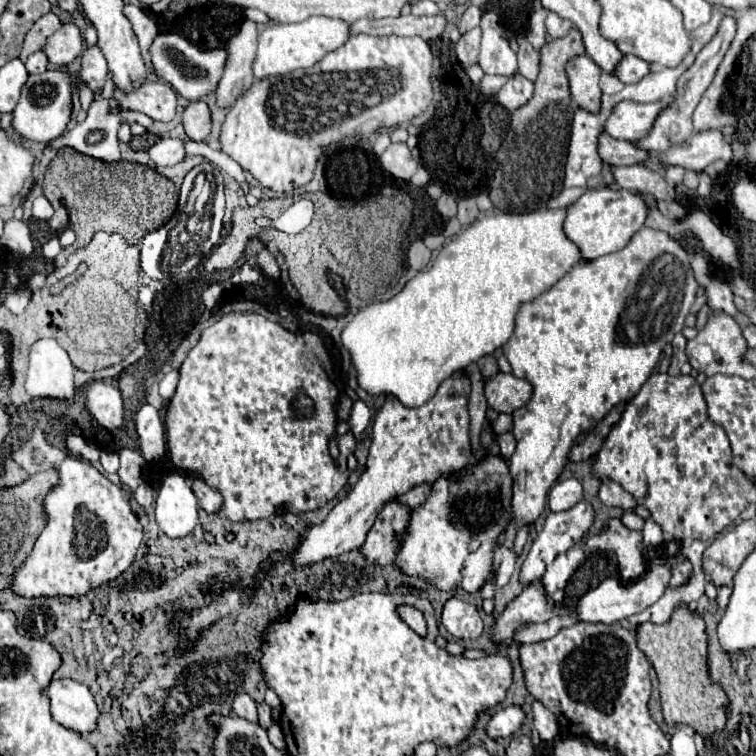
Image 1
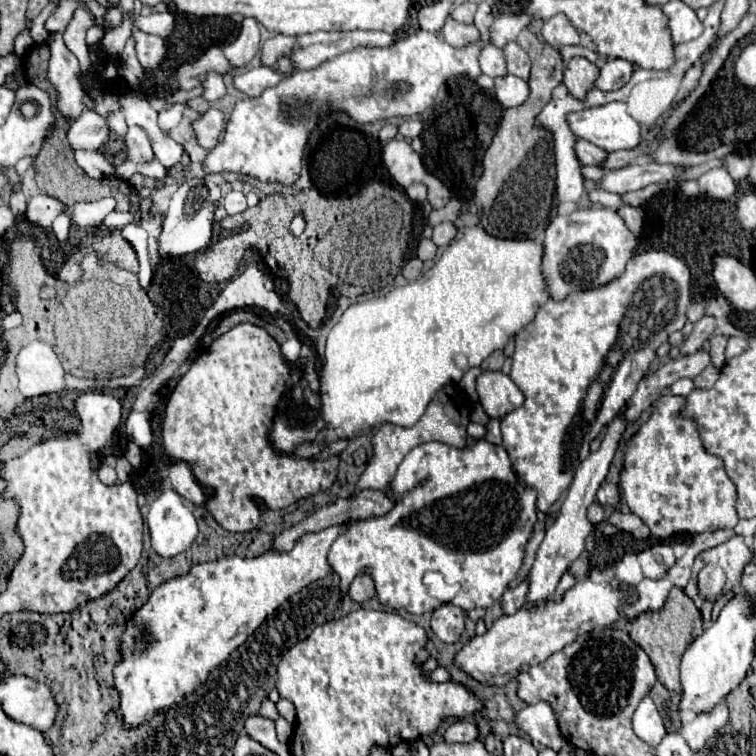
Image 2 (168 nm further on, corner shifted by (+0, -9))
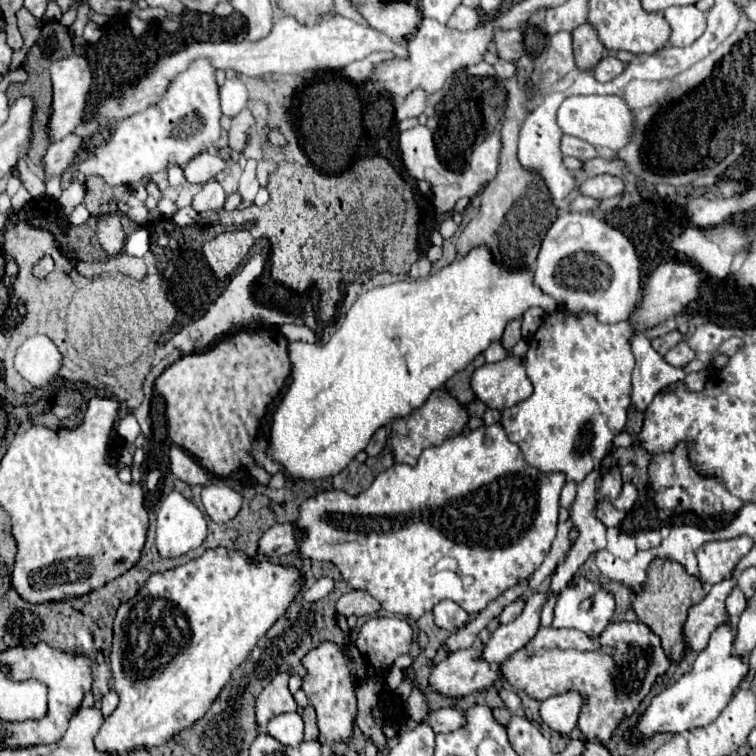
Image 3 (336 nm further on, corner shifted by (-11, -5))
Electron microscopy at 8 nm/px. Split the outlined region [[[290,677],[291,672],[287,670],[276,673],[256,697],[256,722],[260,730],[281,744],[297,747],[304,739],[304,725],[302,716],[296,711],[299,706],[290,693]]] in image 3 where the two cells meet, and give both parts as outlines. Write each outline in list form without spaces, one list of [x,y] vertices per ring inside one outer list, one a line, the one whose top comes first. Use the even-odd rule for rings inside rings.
[[[287,670],[276,673],[256,697],[256,722],[260,730],[264,730],[270,720],[280,714],[297,712],[299,706],[289,689],[290,677],[291,672]]]
[[[291,712],[280,714],[270,720],[264,731],[281,744],[297,747],[304,739],[303,729],[302,716],[298,712]]]

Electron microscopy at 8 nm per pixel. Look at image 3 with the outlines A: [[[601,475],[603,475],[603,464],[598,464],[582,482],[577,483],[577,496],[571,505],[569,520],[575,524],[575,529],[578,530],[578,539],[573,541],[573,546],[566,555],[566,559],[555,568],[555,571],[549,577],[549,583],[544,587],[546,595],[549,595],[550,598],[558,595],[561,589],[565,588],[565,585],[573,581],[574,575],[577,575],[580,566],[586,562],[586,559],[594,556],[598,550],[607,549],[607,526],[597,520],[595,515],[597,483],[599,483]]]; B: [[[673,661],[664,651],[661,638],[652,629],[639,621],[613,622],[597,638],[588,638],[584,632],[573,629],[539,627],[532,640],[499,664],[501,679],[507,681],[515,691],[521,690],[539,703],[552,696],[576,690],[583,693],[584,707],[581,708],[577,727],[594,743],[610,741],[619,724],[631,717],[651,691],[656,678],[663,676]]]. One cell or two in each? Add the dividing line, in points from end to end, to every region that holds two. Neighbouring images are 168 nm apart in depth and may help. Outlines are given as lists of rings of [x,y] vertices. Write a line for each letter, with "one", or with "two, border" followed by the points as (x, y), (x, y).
A: one
B: one

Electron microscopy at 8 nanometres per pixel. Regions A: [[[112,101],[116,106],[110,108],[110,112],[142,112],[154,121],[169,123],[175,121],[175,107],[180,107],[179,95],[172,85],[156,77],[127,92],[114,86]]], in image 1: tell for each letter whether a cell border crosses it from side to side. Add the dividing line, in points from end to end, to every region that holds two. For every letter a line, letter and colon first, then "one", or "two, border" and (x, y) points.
A: one

